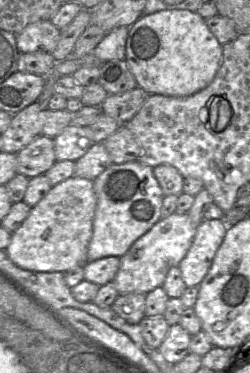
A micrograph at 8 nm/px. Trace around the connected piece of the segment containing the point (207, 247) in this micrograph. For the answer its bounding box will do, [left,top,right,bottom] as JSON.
[178,219,227,287]

